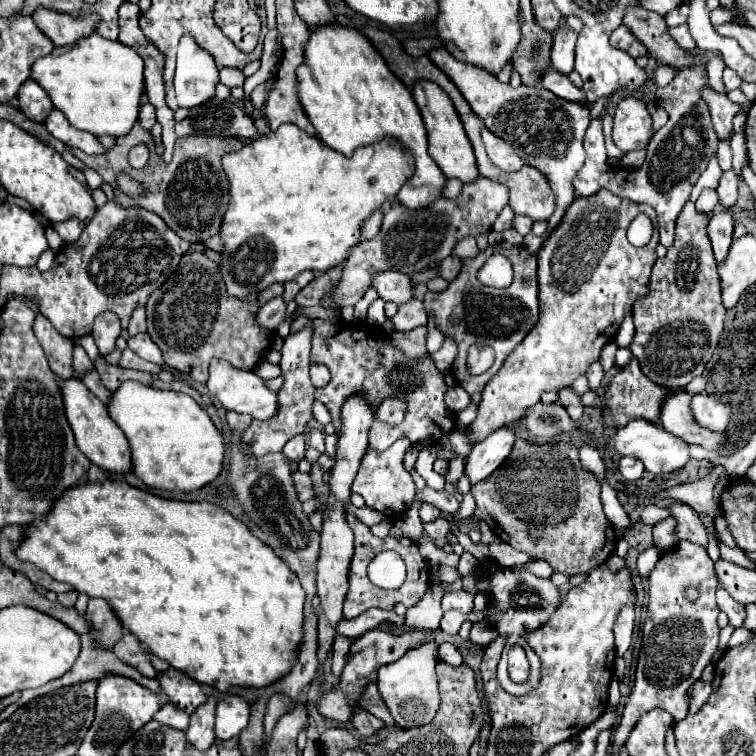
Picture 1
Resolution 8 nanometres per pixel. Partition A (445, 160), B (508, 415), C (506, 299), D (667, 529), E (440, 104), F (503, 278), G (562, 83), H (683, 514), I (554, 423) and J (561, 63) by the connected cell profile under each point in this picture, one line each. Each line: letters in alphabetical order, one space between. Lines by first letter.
A E
B
C
D
F
G
H
I
J

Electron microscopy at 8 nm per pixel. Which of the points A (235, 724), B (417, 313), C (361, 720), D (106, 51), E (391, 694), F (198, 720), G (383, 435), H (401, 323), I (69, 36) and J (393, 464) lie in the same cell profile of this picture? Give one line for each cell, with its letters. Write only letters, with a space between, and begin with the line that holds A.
A
B H
C
D
E
F
G
I
J

